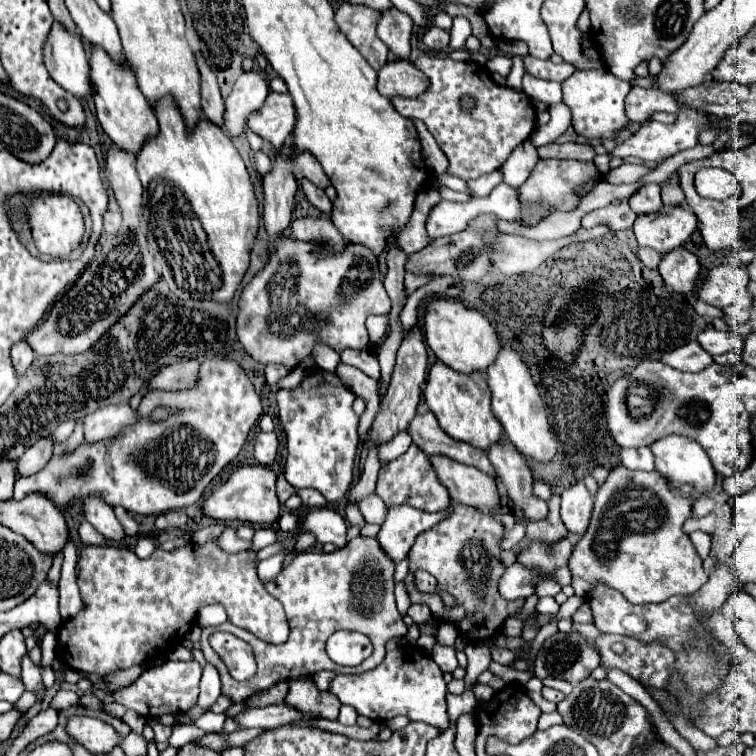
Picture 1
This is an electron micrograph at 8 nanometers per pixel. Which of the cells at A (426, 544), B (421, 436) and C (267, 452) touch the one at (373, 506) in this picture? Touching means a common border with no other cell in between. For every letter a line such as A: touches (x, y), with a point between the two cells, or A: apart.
A: apart
B: apart
C: apart

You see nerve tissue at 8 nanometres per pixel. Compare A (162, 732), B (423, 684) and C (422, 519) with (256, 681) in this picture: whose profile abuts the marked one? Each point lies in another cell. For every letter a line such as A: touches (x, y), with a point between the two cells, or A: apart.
A: apart
B: touches (363, 671)
C: touches (385, 551)

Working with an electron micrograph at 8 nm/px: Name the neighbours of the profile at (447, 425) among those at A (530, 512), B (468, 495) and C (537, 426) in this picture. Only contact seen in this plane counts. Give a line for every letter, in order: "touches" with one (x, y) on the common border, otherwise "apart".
A: touches (495, 444)
B: apart
C: touches (491, 408)

